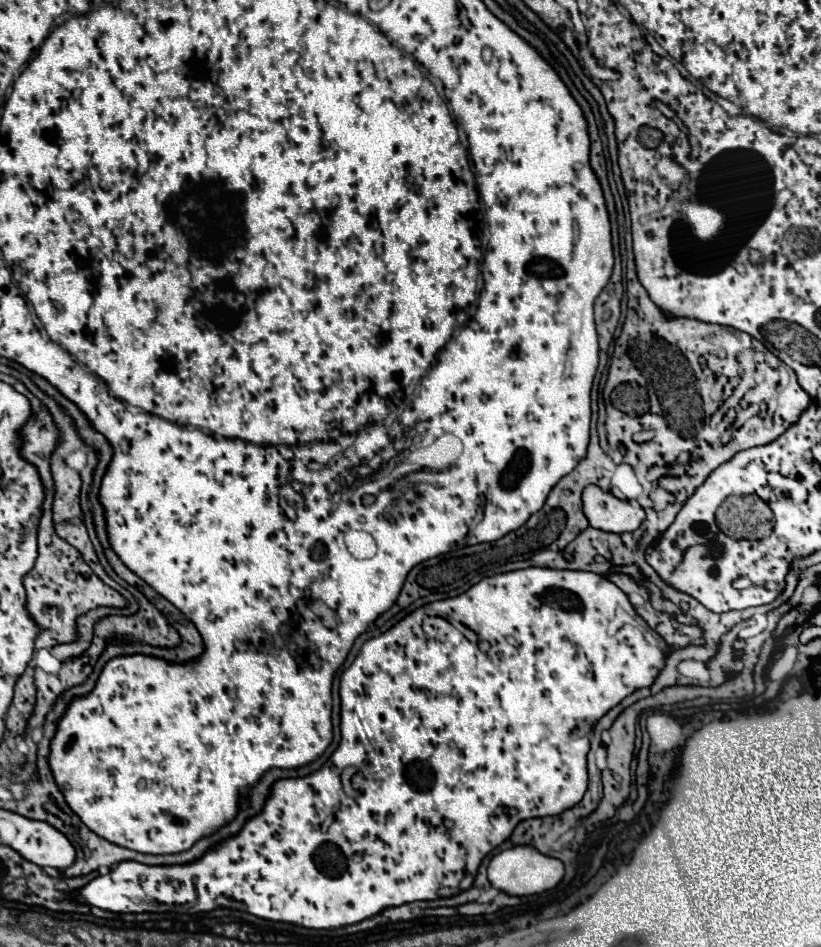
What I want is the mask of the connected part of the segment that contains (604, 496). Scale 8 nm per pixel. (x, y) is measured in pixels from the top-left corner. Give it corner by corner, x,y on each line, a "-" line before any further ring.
588,486
582,494
582,500
590,526
604,532
634,532
646,518
638,502
618,500
612,492
606,492
598,486

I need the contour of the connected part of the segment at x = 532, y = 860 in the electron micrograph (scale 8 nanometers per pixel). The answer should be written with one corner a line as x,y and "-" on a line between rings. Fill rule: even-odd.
518,846
510,850
502,850
496,854
488,864
488,880
492,888
506,892
508,896
532,896
546,890
552,890
558,886
558,882
564,878
564,864
558,858
546,856
542,852
534,852
534,848

